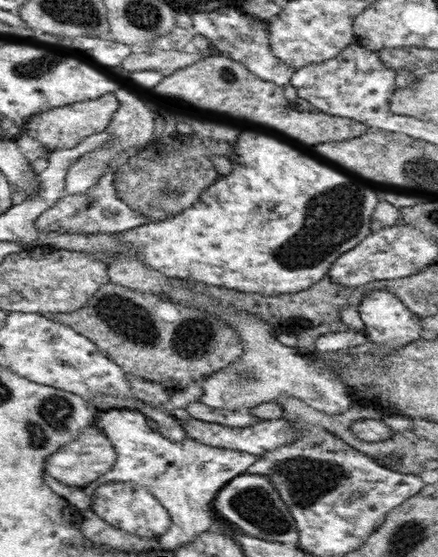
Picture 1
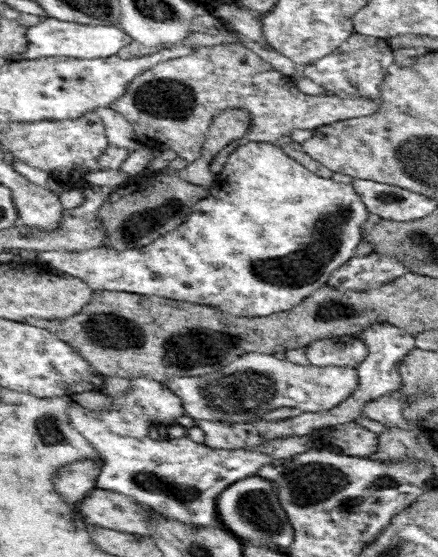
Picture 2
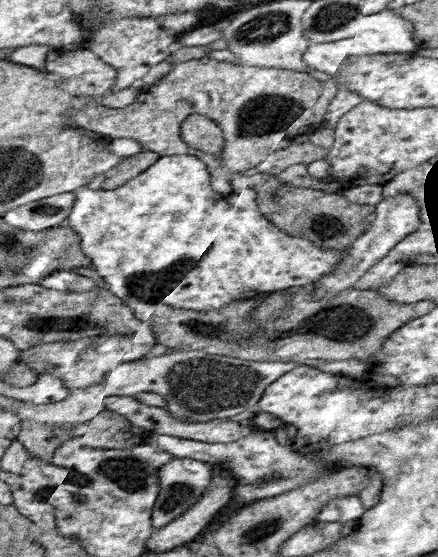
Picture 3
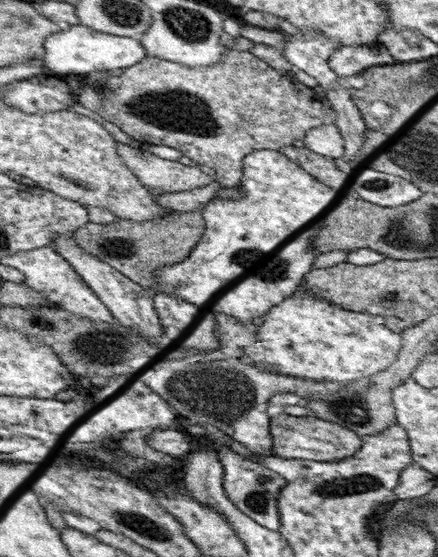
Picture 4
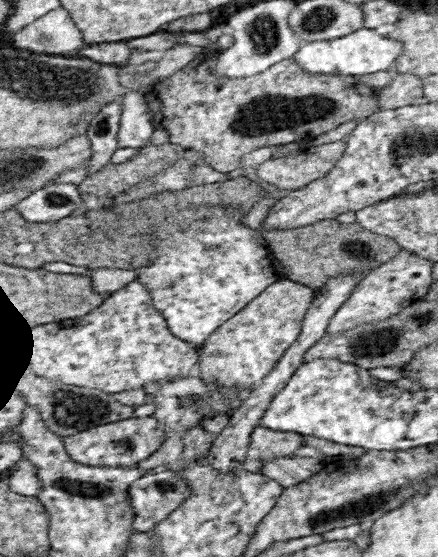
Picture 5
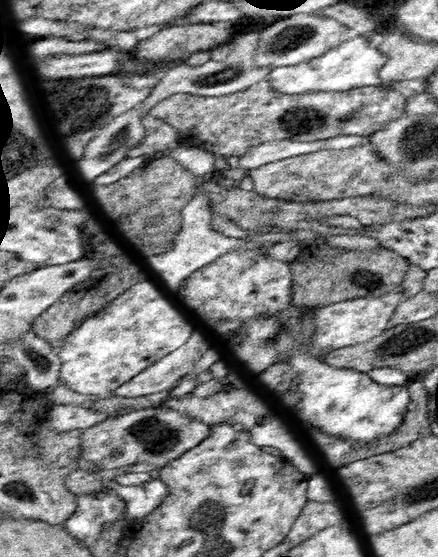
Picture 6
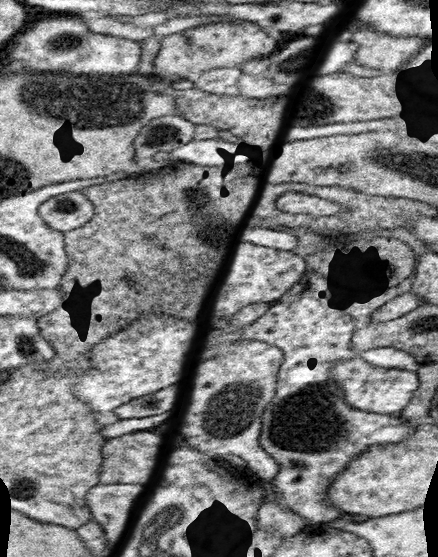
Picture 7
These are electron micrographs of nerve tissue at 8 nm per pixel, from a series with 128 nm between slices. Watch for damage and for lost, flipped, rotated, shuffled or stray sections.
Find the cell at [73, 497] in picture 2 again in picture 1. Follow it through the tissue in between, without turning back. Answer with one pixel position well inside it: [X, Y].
[80, 463]

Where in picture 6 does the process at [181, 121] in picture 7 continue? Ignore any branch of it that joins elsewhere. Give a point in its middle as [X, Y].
[237, 74]

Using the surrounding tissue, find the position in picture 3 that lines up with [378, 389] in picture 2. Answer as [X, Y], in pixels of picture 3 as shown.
[53, 400]

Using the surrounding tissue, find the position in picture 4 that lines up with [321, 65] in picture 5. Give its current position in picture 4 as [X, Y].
[128, 66]

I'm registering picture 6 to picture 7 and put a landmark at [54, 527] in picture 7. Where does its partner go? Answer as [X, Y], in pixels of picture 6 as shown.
[50, 516]

